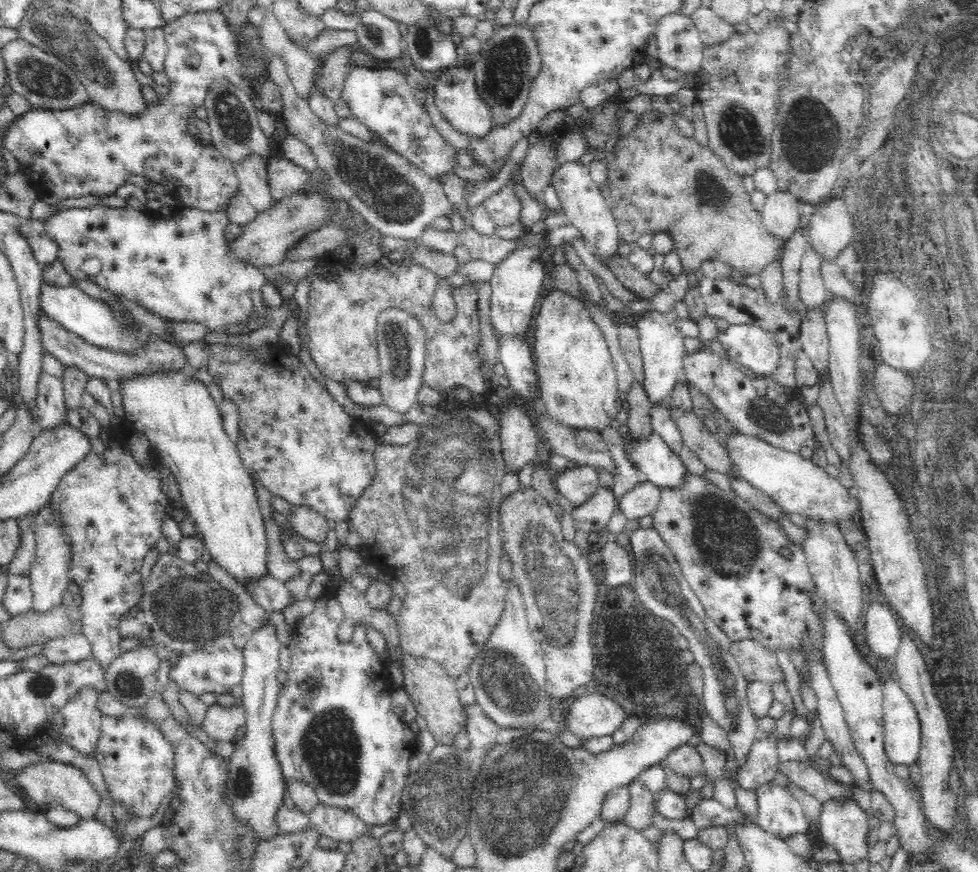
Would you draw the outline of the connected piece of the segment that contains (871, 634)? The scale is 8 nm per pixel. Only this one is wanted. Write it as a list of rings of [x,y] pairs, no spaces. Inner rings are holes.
[[[870,598],[864,614],[864,644],[874,656],[894,657],[901,633],[900,621],[888,604]]]

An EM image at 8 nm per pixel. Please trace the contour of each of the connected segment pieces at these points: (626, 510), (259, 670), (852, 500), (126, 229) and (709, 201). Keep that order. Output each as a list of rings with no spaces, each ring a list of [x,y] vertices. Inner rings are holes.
[[[641,479],[632,490],[622,494],[617,500],[615,509],[620,512],[626,520],[640,519],[650,515],[650,512],[658,506],[658,487],[650,481]]]
[[[270,622],[264,626],[254,630],[252,637],[246,646],[241,648],[245,664],[244,676],[238,688],[239,694],[242,696],[242,707],[245,712],[246,734],[244,738],[234,745],[234,752],[227,759],[228,771],[226,774],[226,782],[222,787],[221,802],[227,805],[231,815],[241,822],[243,826],[249,830],[254,841],[266,842],[281,834],[278,829],[278,812],[280,806],[284,803],[284,794],[286,794],[287,780],[282,771],[282,763],[278,759],[276,753],[276,745],[274,745],[274,731],[272,730],[273,712],[277,705],[277,696],[281,685],[276,679],[280,670],[279,666],[279,650],[282,647],[276,636],[276,628]]]
[[[736,430],[726,434],[723,444],[737,467],[738,476],[766,494],[789,516],[802,515],[835,525],[860,517],[860,504],[853,491],[844,488],[840,480],[830,476],[824,468],[818,468],[811,460],[803,460],[798,453],[786,452],[760,437],[746,436]]]
[[[94,205],[92,208],[58,208],[56,212],[52,212],[48,218],[42,220],[42,230],[46,231],[56,243],[58,243],[58,258],[64,265],[64,268],[77,280],[93,280],[100,288],[108,290],[118,298],[128,299],[130,303],[137,304],[147,310],[155,317],[160,317],[166,321],[202,321],[204,328],[207,330],[221,329],[227,323],[238,323],[245,321],[252,313],[262,313],[264,310],[268,311],[270,308],[264,302],[261,288],[265,284],[264,272],[258,268],[258,265],[250,263],[250,259],[236,257],[232,251],[232,240],[226,238],[226,226],[230,224],[230,217],[225,210],[205,211],[197,208],[185,207],[184,210],[178,210],[176,216],[168,218],[152,218],[147,215],[145,210],[135,210],[126,205],[125,207],[111,207],[105,205]],[[86,258],[96,258],[101,264],[101,270],[96,275],[87,275],[82,271],[83,262]]]
[[[650,110],[635,121],[634,128],[632,128],[632,132],[630,132],[628,136],[620,135],[618,140],[614,142],[614,150],[612,150],[612,156],[614,156],[614,158],[606,164],[606,180],[604,180],[604,182],[598,182],[597,187],[600,189],[600,194],[602,194],[608,210],[612,213],[612,216],[616,221],[620,240],[626,243],[634,243],[642,234],[646,234],[646,232],[648,232],[648,234],[666,232],[666,234],[670,234],[670,238],[672,238],[672,242],[674,242],[674,244],[672,244],[672,250],[680,256],[682,270],[686,274],[688,274],[688,272],[694,273],[700,268],[702,262],[712,259],[719,259],[722,262],[729,264],[734,268],[737,275],[740,274],[742,278],[748,275],[760,274],[768,264],[774,262],[774,260],[780,260],[784,239],[776,238],[763,226],[762,217],[760,216],[759,211],[751,205],[749,193],[744,187],[743,177],[738,177],[738,175],[726,168],[721,161],[718,161],[718,157],[712,153],[712,150],[709,147],[702,148],[701,146],[698,146],[694,137],[685,137],[680,131],[681,130],[676,126],[676,123],[671,117]]]

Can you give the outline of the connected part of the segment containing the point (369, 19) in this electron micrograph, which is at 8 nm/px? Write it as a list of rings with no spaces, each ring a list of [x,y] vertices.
[[[364,10],[360,22],[353,30],[358,46],[365,54],[376,60],[397,60],[404,58],[400,24],[374,10]]]

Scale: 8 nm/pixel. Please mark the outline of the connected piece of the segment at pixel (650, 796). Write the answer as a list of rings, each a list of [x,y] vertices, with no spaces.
[[[637,778],[628,786],[631,805],[622,821],[638,830],[652,826],[657,795],[647,790]]]

